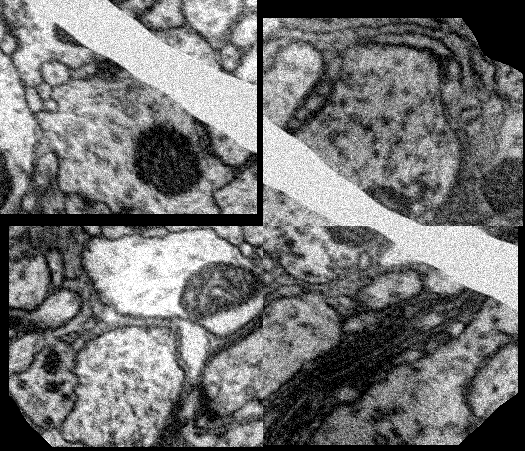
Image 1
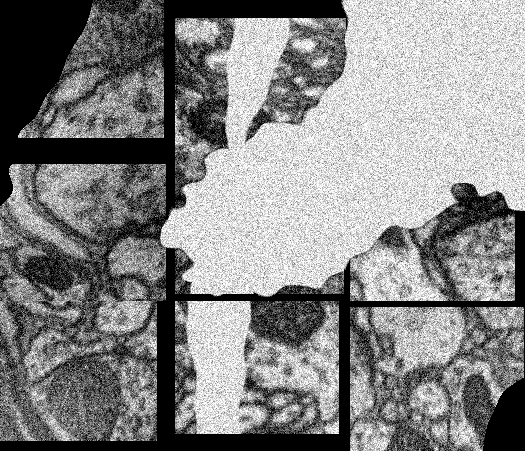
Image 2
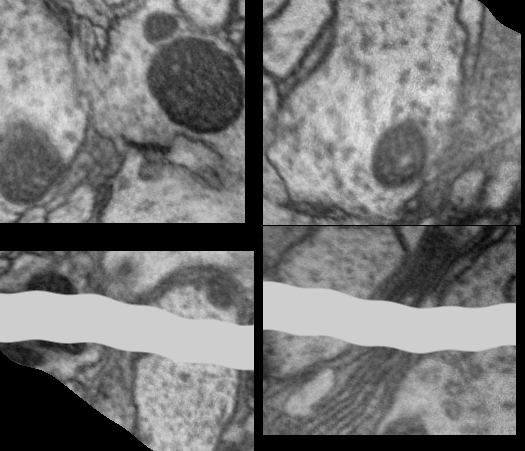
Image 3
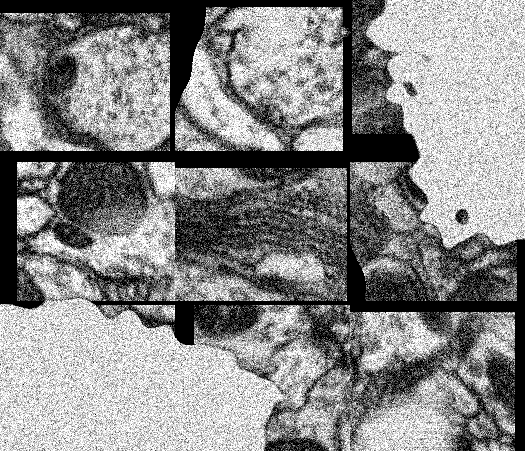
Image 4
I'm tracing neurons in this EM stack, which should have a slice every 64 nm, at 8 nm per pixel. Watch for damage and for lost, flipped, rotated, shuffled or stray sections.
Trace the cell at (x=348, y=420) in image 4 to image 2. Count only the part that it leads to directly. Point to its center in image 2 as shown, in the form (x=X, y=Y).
(x=360, y=322)

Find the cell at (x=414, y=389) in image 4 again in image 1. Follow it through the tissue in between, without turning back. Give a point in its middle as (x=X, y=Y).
(x=28, y=283)

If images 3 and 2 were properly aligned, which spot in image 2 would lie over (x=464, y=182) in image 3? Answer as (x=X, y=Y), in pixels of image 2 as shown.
(x=211, y=66)

